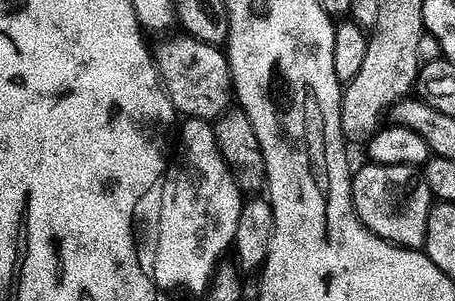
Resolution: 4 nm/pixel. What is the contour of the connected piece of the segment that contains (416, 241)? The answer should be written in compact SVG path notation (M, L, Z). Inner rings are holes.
M366 165L353 175L353 197L359 220L377 237L398 247L419 249L427 242L433 196L422 174L413 167Z

